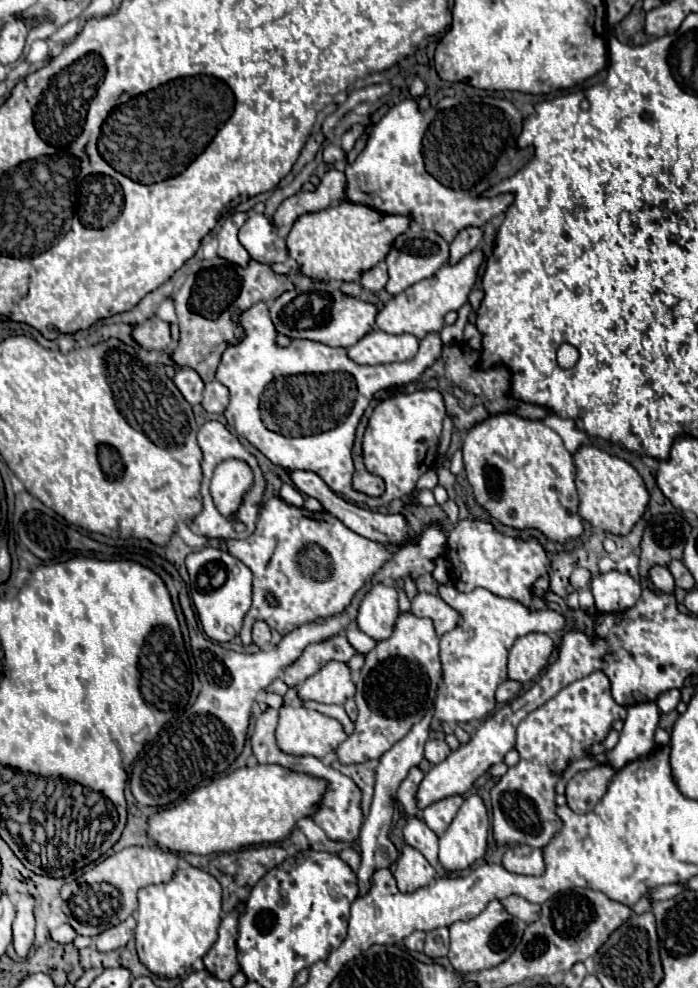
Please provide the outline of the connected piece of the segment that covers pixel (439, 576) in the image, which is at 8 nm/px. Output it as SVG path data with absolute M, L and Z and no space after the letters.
M438 556L438 560L434 560L434 572L432 572L434 580L440 584L448 584L450 582L450 572L448 572L448 564L444 556Z

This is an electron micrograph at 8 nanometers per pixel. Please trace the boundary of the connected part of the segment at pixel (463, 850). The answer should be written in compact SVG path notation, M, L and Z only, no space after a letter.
M472 794L464 800L464 804L460 806L456 818L452 820L452 824L448 826L448 830L444 832L444 836L440 838L440 850L438 850L438 860L440 864L448 870L448 872L458 872L458 870L466 870L470 868L476 860L480 860L486 852L486 838L488 838L488 830L490 830L490 820L484 808L484 802L478 794Z

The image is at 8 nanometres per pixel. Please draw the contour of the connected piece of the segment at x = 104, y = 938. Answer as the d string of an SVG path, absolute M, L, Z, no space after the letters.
M128 918L118 926L112 926L108 930L104 930L98 938L96 938L96 948L100 952L110 952L116 948L122 948L130 938L134 938L134 928L136 928L136 920Z

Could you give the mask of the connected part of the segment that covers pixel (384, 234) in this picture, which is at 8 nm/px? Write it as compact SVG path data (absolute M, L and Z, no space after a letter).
M344 200L320 212L300 216L286 236L286 248L306 278L358 282L362 272L386 258L390 244L408 228L410 220L406 216L386 216L368 206Z

